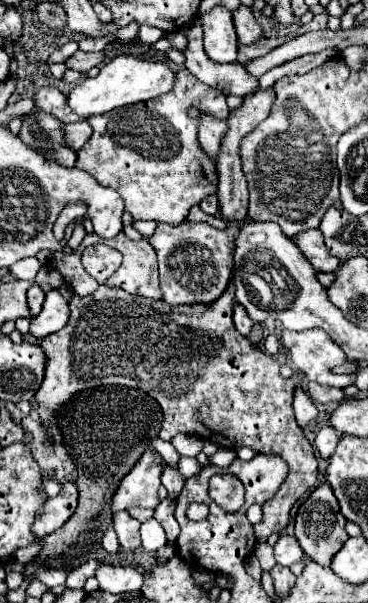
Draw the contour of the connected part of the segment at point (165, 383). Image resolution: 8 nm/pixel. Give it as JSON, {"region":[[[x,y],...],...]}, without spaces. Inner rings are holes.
{"region":[[[104,284],[90,296],[74,294],[70,300],[68,324],[60,332],[54,332],[40,342],[46,356],[46,370],[44,382],[32,400],[32,408],[50,424],[52,432],[48,436],[54,442],[62,442],[58,436],[58,424],[54,422],[54,414],[58,414],[58,406],[62,406],[62,402],[68,402],[74,394],[78,394],[78,390],[88,390],[94,386],[130,386],[144,390],[162,406],[164,424],[158,436],[164,440],[172,440],[178,432],[184,432],[222,448],[236,450],[248,446],[256,452],[280,454],[288,462],[290,474],[280,486],[278,494],[262,506],[264,518],[254,526],[256,538],[264,542],[274,530],[286,528],[294,502],[302,494],[316,488],[318,462],[310,442],[294,418],[292,398],[296,384],[280,376],[280,362],[274,356],[264,354],[260,348],[252,346],[248,338],[234,332],[232,308],[234,284],[230,284],[230,290],[226,290],[226,294],[218,298],[214,306],[170,306],[164,300],[148,300]]]}

